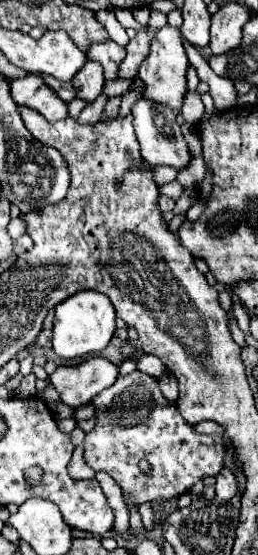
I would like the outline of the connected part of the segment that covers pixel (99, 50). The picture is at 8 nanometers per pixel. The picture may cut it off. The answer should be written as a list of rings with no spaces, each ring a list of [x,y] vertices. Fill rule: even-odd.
[[[106,39],[106,43],[92,43],[88,47],[88,53],[86,55],[90,59],[98,61],[104,67],[106,79],[116,79],[118,65],[122,63],[122,59],[126,55],[126,49],[120,47],[118,43],[114,43],[112,39]]]

